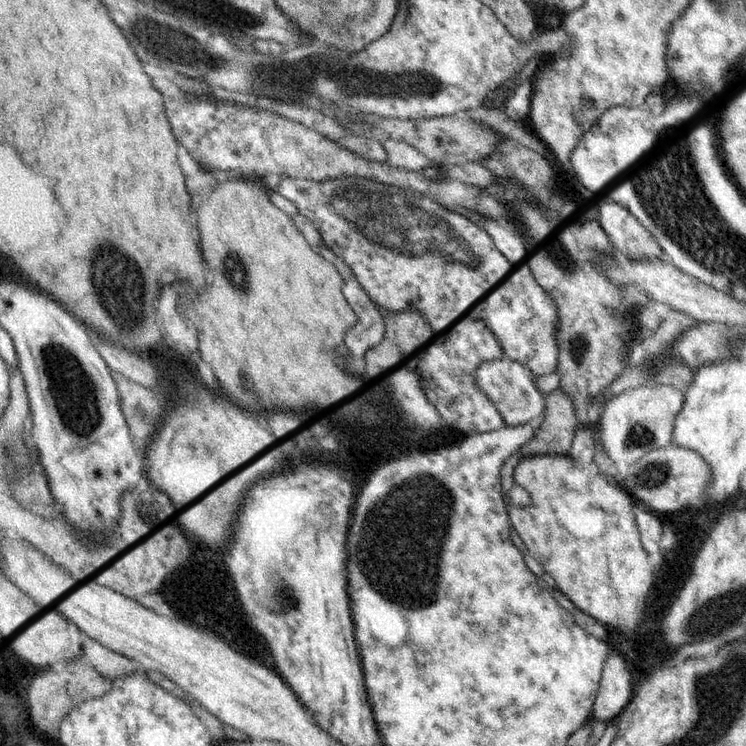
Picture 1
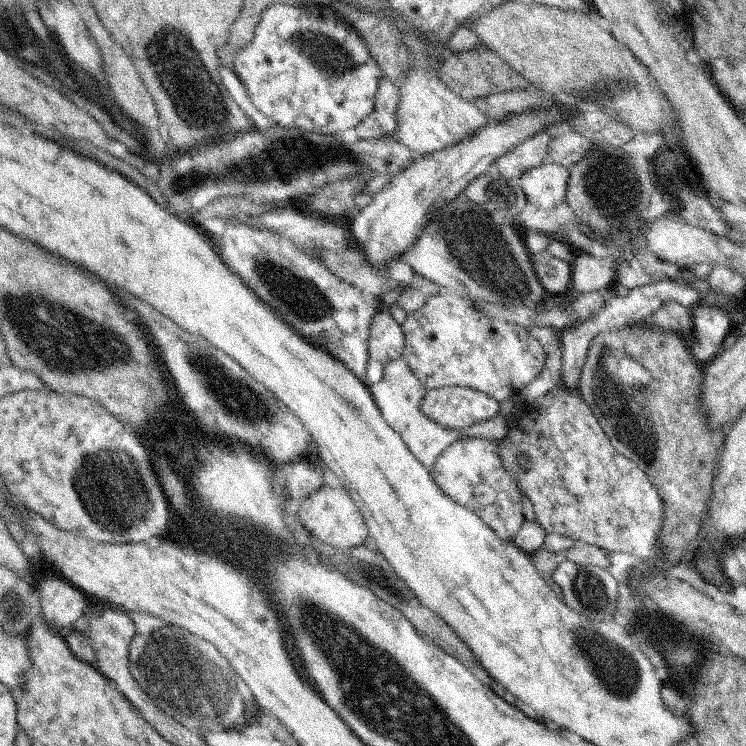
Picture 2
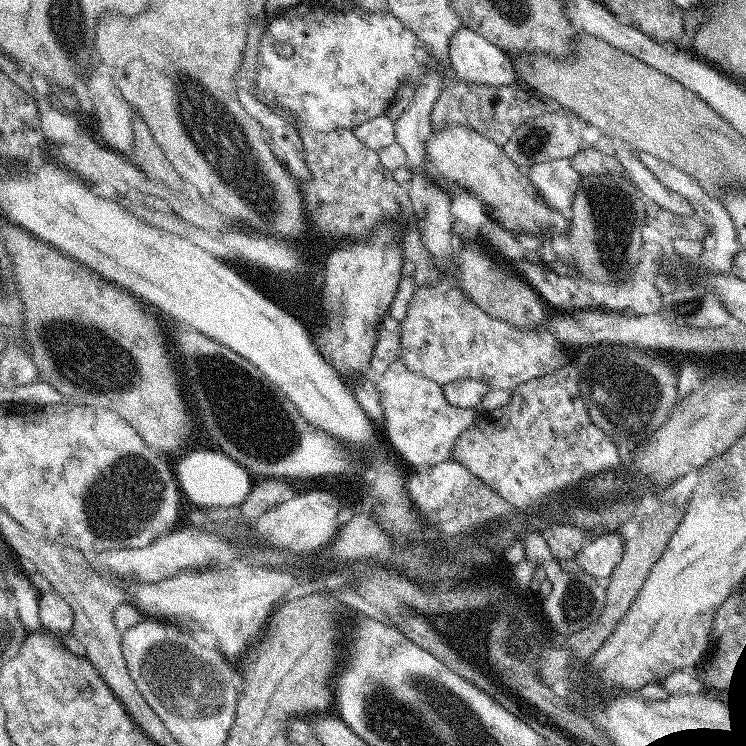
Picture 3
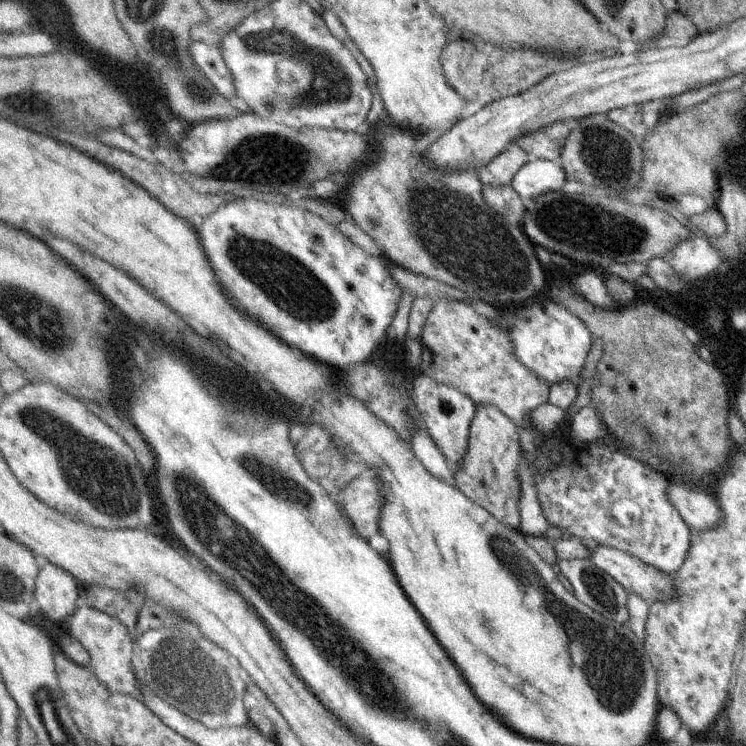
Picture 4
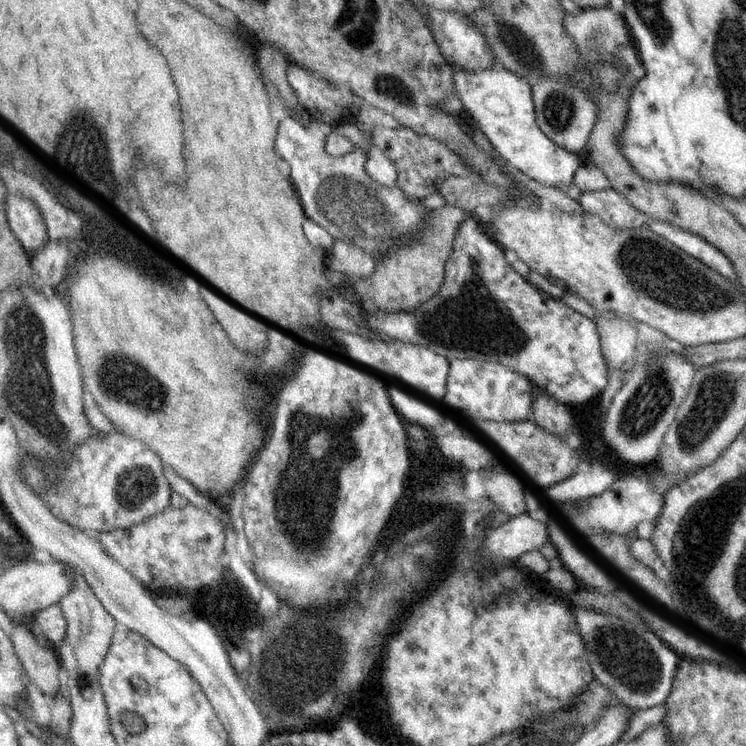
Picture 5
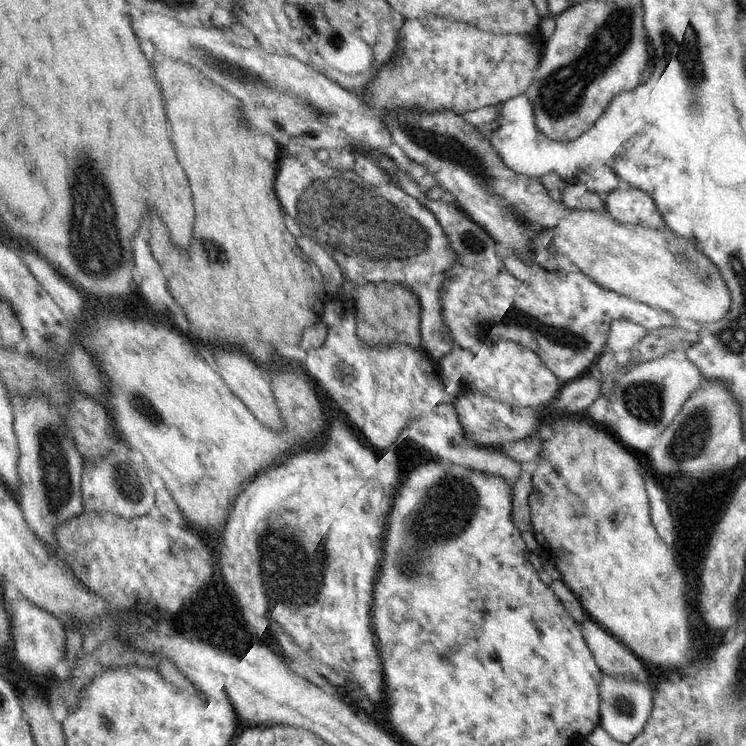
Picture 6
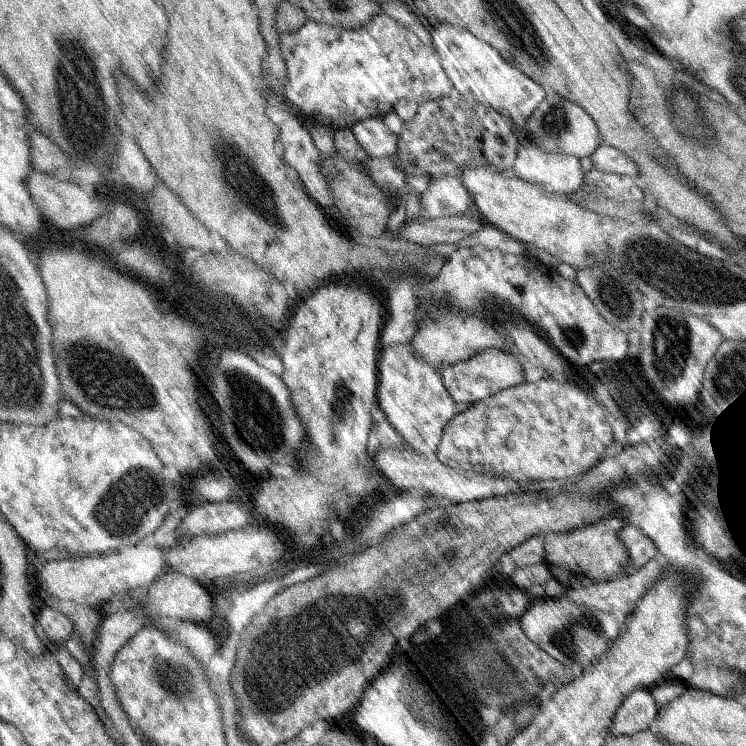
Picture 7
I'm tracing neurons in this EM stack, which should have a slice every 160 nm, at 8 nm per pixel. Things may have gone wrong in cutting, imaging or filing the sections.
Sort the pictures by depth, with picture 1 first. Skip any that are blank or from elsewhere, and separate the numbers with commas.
1, 6, 5, 7, 3, 2, 4

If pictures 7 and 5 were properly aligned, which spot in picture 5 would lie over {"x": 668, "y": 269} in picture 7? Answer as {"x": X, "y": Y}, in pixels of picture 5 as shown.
{"x": 662, "y": 277}

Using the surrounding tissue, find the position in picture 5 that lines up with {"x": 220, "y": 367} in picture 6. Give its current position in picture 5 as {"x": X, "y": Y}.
{"x": 233, "y": 349}

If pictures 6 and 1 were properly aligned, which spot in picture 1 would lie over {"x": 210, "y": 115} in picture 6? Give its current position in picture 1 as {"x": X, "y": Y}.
{"x": 217, "y": 113}

